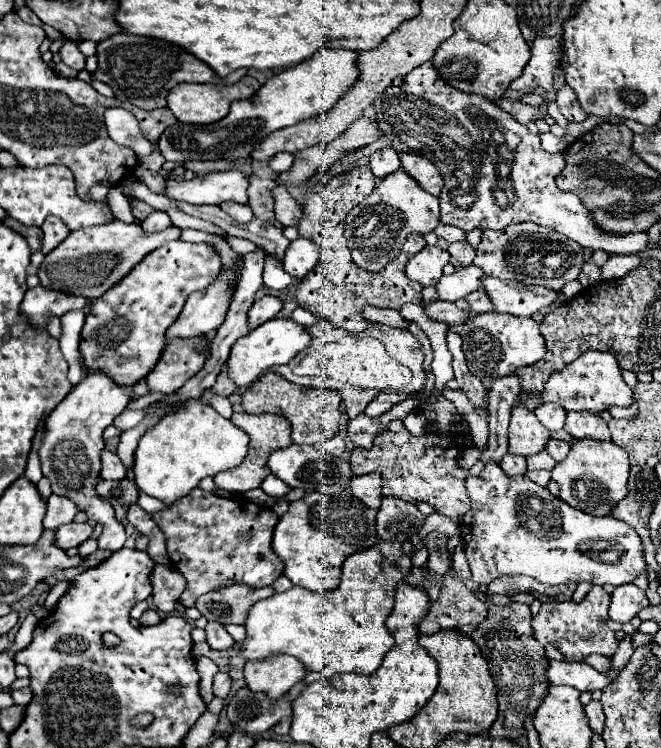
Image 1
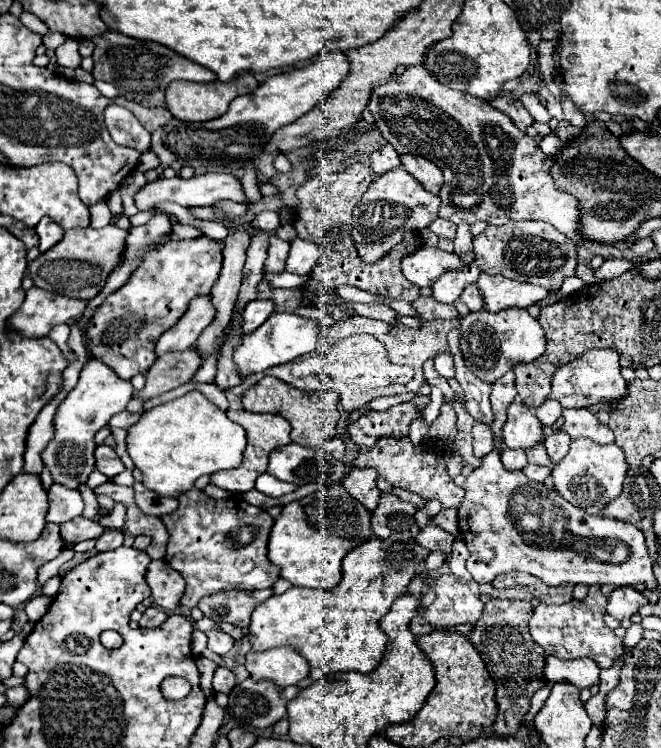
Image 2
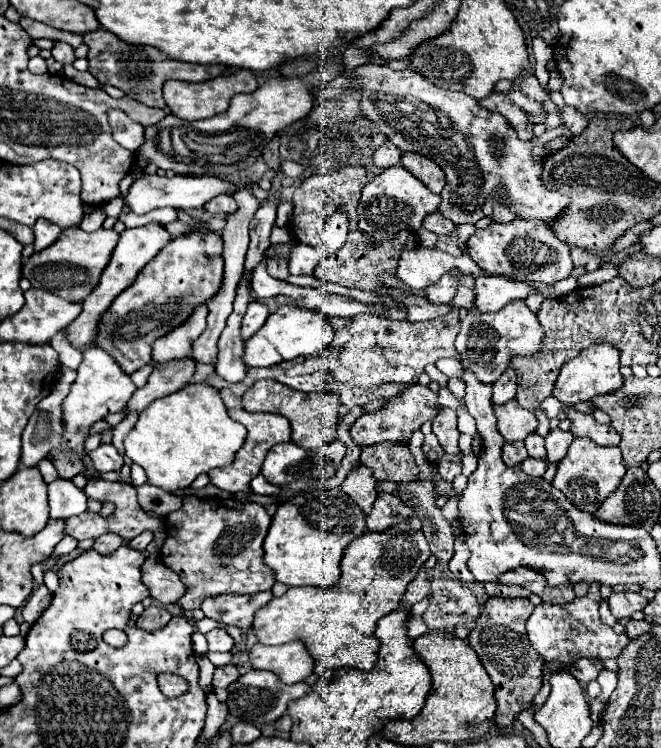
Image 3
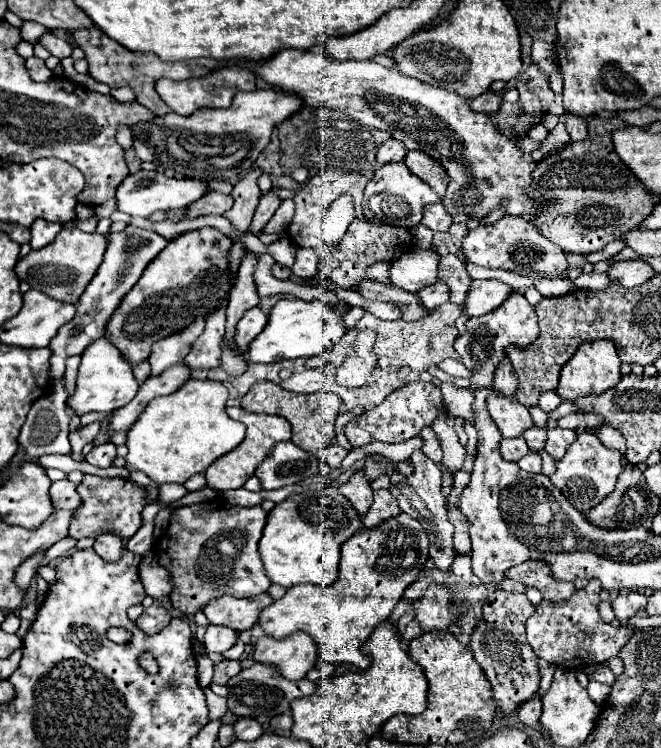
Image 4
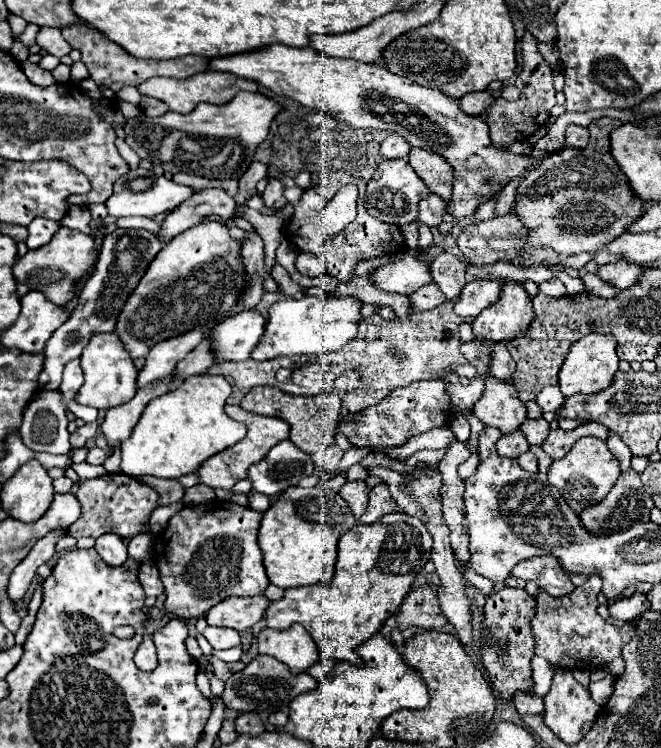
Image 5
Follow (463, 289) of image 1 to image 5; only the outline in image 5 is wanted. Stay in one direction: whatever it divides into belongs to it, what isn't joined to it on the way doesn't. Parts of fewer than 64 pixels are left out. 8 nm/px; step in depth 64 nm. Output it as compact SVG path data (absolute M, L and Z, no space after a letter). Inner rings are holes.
M426 284L424 288L418 288L416 292L412 292L412 296L408 296L408 298L410 298L412 310L416 310L416 312L432 310L446 300L436 284Z

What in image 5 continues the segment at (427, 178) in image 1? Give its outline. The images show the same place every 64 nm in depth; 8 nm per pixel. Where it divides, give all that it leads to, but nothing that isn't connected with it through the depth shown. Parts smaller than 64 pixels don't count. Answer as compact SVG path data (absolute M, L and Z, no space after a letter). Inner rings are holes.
M420 148L410 150L408 164L424 180L424 184L432 192L436 192L440 198L444 198L448 204L448 200L452 196L452 180L454 180L452 166L448 166L448 162L442 156L436 156L436 154L432 154L428 150L420 150Z

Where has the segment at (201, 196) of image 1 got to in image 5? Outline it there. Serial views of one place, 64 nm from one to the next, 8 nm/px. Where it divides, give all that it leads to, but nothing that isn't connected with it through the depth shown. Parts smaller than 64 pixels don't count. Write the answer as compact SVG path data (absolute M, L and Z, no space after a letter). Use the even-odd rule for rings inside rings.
M136 168L136 170L130 170L128 174L124 174L124 176L120 176L116 180L114 192L104 202L104 206L106 206L108 214L116 216L116 218L118 216L146 216L146 218L154 218L158 214L166 214L166 212L174 210L178 204L188 200L192 194L194 194L194 190L188 188L188 186L174 184L166 176L156 176L152 170Z

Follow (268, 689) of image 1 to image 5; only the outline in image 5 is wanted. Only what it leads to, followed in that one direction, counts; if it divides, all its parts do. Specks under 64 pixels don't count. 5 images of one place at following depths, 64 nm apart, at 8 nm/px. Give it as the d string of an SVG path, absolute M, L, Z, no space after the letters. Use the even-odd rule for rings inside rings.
M292 624L292 628L286 630L264 628L258 634L258 652L270 654L276 660L288 664L292 672L308 670L320 656L316 642L300 624Z

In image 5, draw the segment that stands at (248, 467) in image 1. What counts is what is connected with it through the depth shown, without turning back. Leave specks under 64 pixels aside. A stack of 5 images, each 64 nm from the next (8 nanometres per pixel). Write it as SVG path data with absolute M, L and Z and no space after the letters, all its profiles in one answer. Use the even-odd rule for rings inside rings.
M226 406L226 414L242 424L246 424L248 428L248 434L244 440L236 442L234 446L210 456L200 468L198 468L198 484L206 484L210 488L224 488L224 490L230 490L238 480L242 480L246 476L246 470L248 466L256 464L258 460L262 460L266 456L266 452L276 446L278 442L286 440L288 438L288 432L290 432L290 426L280 420L280 418L270 418L270 416L260 416L260 414L250 414L246 410L242 410L240 406Z

